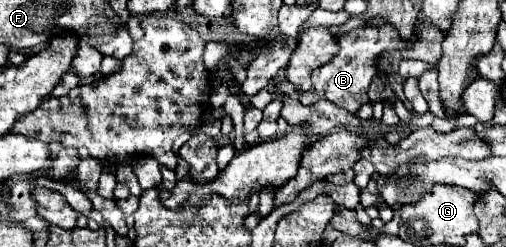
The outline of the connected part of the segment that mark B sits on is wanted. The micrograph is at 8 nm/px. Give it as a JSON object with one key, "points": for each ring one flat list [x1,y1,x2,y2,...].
{"points":[[379,25,379,27,359,27,349,31,347,35,339,37,339,53,332,58,331,61,318,67,312,71,312,87,311,91,303,91,299,101,303,105,313,105,319,99,328,99,335,103,341,109,347,109,349,113,357,113,361,105,369,103,367,97,367,89,371,83,371,77,377,73,375,69,375,57,385,53,385,51,393,51,393,49,403,49,409,47,409,39,403,39,399,35,399,31,391,25]]}

